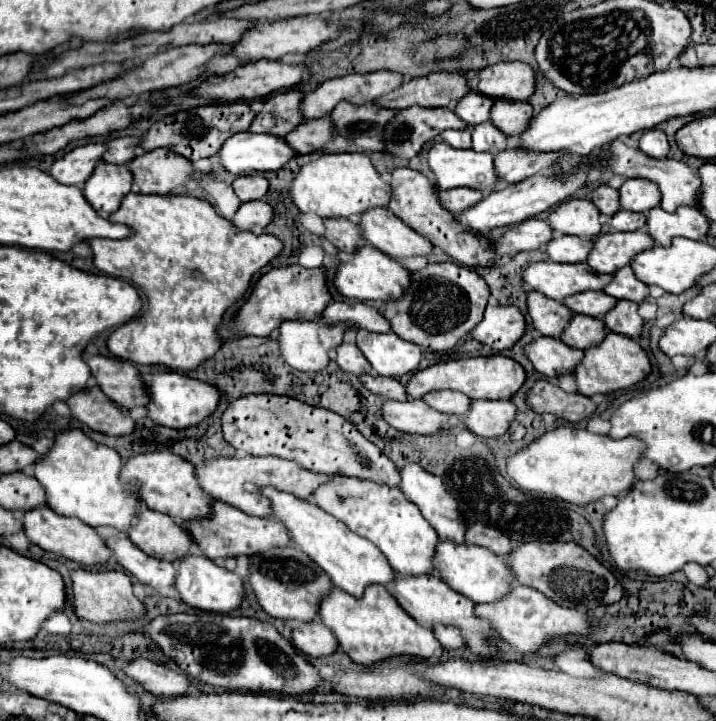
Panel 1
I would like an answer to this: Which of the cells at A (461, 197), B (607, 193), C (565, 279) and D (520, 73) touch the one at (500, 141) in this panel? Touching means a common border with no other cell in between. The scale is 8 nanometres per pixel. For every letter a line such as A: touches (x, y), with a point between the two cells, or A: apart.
A: apart
B: apart
C: apart
D: apart

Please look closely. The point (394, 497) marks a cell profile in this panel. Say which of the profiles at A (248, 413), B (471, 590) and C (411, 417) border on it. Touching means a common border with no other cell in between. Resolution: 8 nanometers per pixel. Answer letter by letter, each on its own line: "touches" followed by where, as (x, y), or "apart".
A: touches (364, 478)
B: touches (433, 554)
C: apart

